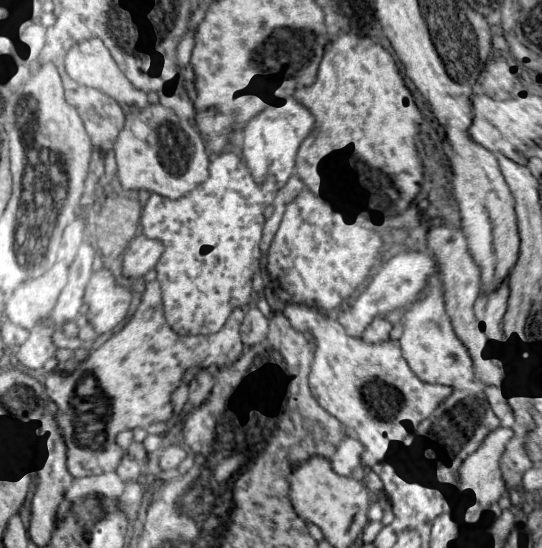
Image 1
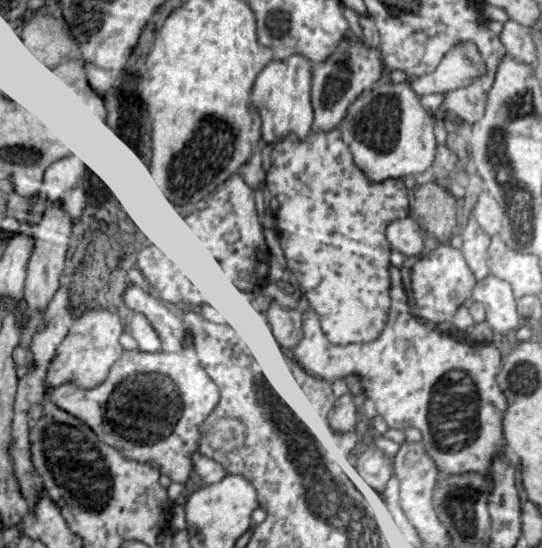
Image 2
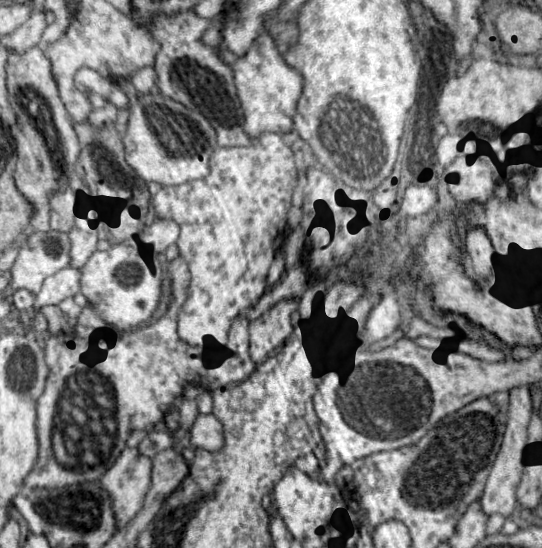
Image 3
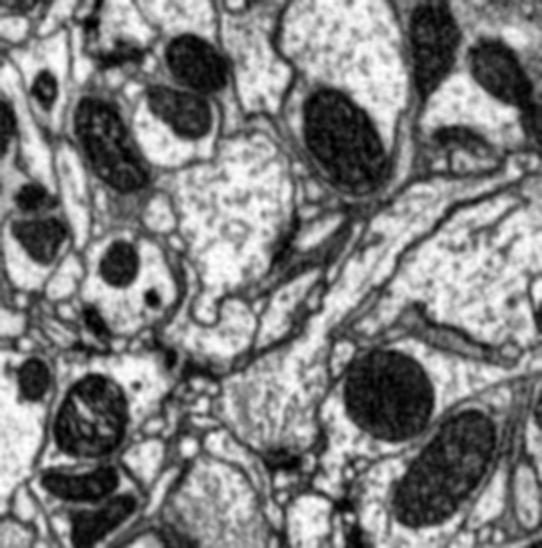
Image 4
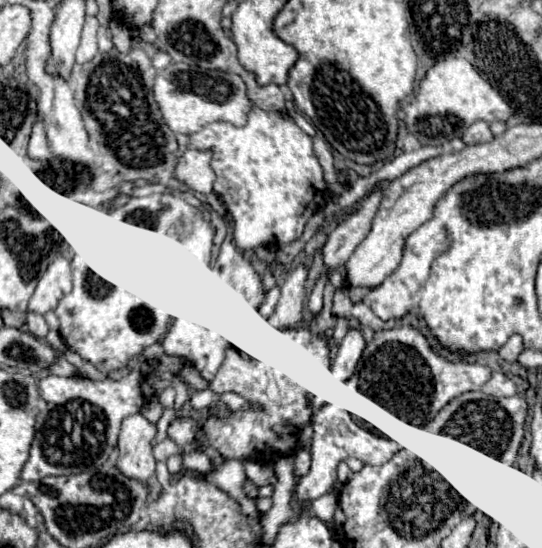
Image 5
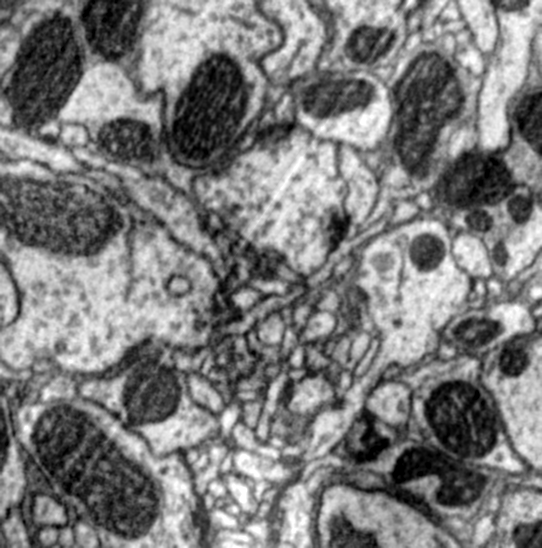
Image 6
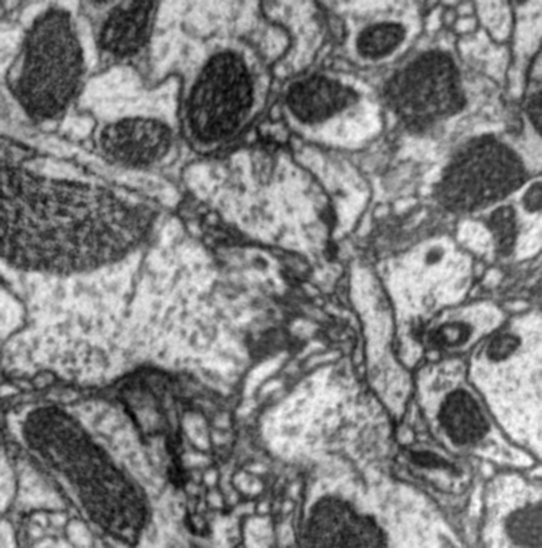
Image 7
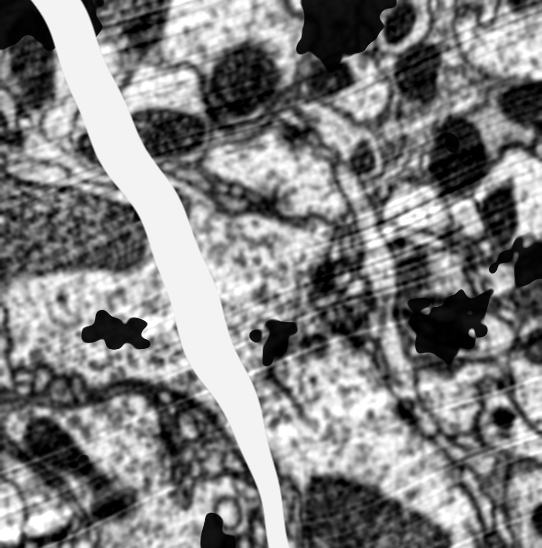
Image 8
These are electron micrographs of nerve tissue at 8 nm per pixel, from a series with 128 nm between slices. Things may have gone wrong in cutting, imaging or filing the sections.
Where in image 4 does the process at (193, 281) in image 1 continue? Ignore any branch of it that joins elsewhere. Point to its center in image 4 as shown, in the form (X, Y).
(235, 214)

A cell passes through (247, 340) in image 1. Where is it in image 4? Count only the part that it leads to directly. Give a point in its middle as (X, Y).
(276, 323)

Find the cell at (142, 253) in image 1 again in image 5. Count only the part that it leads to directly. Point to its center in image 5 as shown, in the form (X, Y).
(194, 169)

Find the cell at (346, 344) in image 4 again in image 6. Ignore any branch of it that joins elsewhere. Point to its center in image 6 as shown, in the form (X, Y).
(202, 393)

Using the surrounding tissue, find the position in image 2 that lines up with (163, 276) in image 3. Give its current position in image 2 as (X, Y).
(392, 264)

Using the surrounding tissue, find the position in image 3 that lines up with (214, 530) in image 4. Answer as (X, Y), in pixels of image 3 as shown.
(211, 527)

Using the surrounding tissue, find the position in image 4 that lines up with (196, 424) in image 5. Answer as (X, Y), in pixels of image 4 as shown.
(209, 407)

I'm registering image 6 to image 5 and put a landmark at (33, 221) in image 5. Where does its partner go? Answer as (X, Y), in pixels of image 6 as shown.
(500, 211)

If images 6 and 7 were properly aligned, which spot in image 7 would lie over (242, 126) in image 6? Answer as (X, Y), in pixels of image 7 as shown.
(243, 132)

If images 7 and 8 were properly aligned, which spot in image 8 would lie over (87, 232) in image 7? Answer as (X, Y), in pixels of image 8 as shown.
(67, 233)

